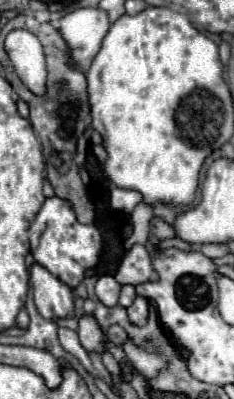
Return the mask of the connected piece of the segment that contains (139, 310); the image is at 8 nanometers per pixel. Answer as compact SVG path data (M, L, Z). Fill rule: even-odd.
M136 297L134 303L128 307L128 319L134 325L138 325L138 327L146 325L146 319L148 319L148 301L144 297Z

